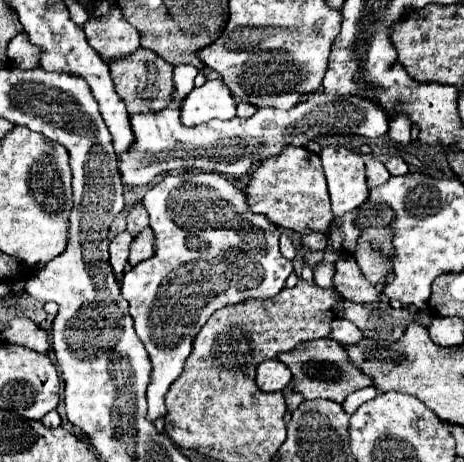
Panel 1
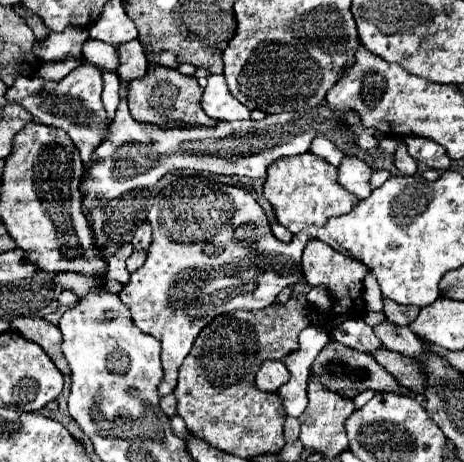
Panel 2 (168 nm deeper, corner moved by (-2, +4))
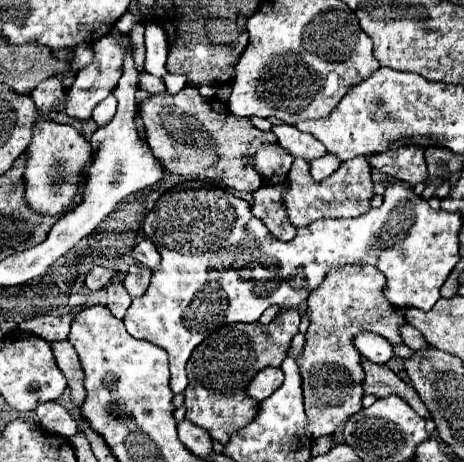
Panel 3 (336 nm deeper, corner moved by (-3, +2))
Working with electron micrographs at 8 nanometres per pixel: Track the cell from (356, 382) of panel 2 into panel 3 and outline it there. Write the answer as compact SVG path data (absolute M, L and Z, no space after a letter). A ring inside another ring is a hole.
M363 358L363 368L365 368L365 382L363 382L363 388L365 388L365 394L375 394L377 398L387 398L391 394L397 394L401 396L421 418L425 420L431 420L431 414L429 410L425 408L425 404L421 402L417 390L403 382L395 372L391 372L387 366L381 366L381 364L375 364L375 362L369 362L367 358Z

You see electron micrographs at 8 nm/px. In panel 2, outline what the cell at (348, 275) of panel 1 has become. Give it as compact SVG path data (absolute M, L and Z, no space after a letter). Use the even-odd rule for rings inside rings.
M384 298L384 314L392 324L398 326L408 326L414 318L418 318L420 308L414 306L402 306L402 304L394 304L394 300L386 300Z

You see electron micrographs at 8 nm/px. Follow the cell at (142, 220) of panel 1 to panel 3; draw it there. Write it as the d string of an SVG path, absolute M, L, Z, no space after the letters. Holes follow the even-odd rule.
M145 238L145 240L141 240L135 248L133 248L133 256L135 256L135 260L141 264L141 266L147 266L149 270L157 270L157 266L159 266L159 252L157 252L157 248L155 248L155 244L149 240L149 238Z

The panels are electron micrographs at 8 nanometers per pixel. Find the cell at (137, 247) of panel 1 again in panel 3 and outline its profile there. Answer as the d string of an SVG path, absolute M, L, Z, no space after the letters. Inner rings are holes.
M133 264L123 278L123 286L131 294L131 298L139 298L141 294L147 292L149 280L151 280L151 270L141 264Z

